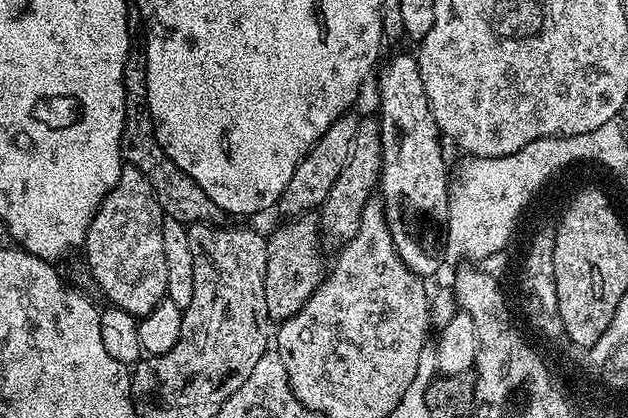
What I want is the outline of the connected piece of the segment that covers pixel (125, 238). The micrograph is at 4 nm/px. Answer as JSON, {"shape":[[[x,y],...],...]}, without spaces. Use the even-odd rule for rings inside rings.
{"shape":[[[123,164],[116,187],[106,193],[88,227],[85,268],[93,284],[102,288],[111,306],[137,319],[148,316],[166,299],[168,266],[164,260],[163,216],[148,179],[136,167]]]}

